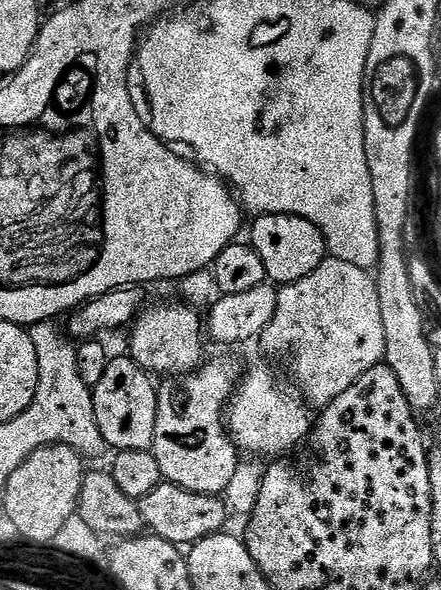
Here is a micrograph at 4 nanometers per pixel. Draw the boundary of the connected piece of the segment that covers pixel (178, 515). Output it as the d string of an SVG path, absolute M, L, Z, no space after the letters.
M163 483L137 504L139 511L142 512L145 528L151 534L179 547L189 547L195 541L213 533L223 532L227 528L228 510L225 500L212 493L193 493L175 485Z

